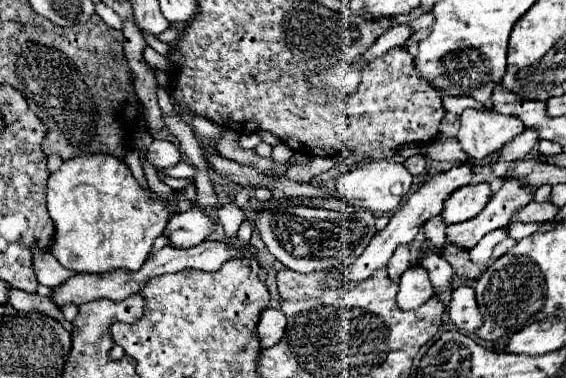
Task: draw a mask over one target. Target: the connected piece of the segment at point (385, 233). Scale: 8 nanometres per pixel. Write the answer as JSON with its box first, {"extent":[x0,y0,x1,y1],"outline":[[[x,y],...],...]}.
{"extent":[346,163,472,283],"outline":[[[462,163],[462,165],[458,165],[458,167],[452,167],[450,171],[436,173],[430,181],[426,181],[416,193],[412,193],[412,195],[406,199],[406,203],[392,215],[390,223],[388,223],[382,231],[378,231],[378,233],[374,235],[374,239],[370,241],[370,245],[366,247],[366,251],[346,269],[350,281],[352,281],[352,283],[364,281],[364,279],[368,279],[368,277],[372,275],[372,271],[386,267],[386,263],[390,261],[394,249],[396,249],[398,245],[410,243],[410,241],[418,235],[418,229],[420,229],[430,217],[436,217],[436,215],[442,213],[442,207],[444,207],[444,201],[448,199],[448,195],[452,195],[456,189],[460,189],[460,187],[464,187],[464,185],[470,185],[470,183],[472,183],[472,165],[470,165],[470,163]]]}

